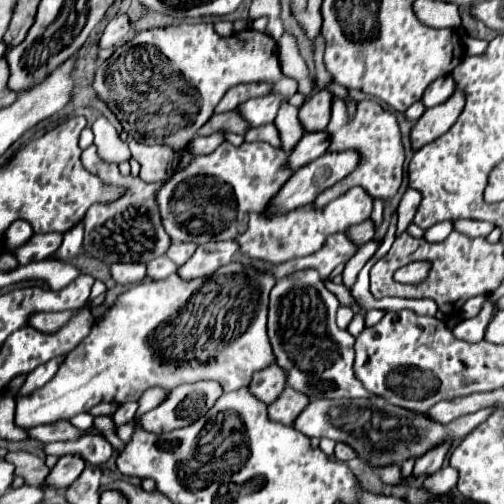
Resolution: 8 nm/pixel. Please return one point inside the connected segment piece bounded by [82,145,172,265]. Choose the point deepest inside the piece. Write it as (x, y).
(129, 230)

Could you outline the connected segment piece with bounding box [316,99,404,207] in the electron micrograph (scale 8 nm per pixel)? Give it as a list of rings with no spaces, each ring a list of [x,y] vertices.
[[[334,99],[332,105],[332,119],[326,127],[330,135],[330,149],[328,151],[344,151],[344,149],[358,149],[362,153],[362,161],[350,173],[346,179],[338,181],[330,189],[322,191],[316,197],[316,207],[322,207],[330,203],[332,199],[340,197],[344,191],[348,191],[354,185],[374,185],[374,197],[390,199],[396,195],[400,183],[402,183],[402,163],[404,163],[404,147],[402,137],[398,129],[398,121],[394,113],[384,111],[376,101],[360,101],[360,109],[350,117],[346,111],[346,105],[340,99]]]

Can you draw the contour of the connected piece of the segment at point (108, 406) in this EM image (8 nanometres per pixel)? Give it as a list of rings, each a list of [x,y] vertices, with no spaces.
[[[115,402],[113,403],[100,403],[96,406],[94,406],[89,413],[93,417],[97,417],[100,415],[109,415],[112,416],[115,411],[118,409],[119,405]]]

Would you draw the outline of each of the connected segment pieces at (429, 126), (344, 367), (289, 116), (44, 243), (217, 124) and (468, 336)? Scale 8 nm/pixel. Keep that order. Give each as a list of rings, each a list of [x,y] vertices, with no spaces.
[[[456,89],[454,95],[448,101],[436,105],[432,109],[426,109],[424,115],[420,117],[420,121],[414,125],[414,129],[410,133],[412,149],[418,151],[426,143],[444,135],[456,123],[458,115],[462,113],[464,103],[466,103],[464,99],[466,99],[466,95],[462,93],[462,89]]]
[[[314,269],[298,271],[282,277],[270,293],[268,337],[278,365],[288,371],[288,385],[306,393],[310,399],[350,399],[374,397],[354,377],[354,337],[336,325],[336,309],[340,307]]]
[[[288,101],[280,107],[278,115],[276,115],[276,127],[280,131],[280,139],[282,139],[282,149],[286,153],[290,153],[290,149],[294,149],[294,145],[302,139],[304,129],[302,123],[298,119],[298,109],[292,107]]]
[[[44,233],[44,235],[34,235],[30,237],[30,241],[26,241],[26,245],[18,247],[18,249],[6,249],[8,253],[12,253],[18,259],[18,265],[28,265],[34,259],[42,261],[48,259],[50,255],[56,253],[56,249],[62,243],[62,235],[60,233]]]
[[[234,109],[234,111],[222,113],[222,115],[212,115],[210,121],[198,131],[198,135],[210,135],[210,133],[216,133],[216,131],[244,135],[248,127],[250,127],[250,123],[238,113],[238,109]]]
[[[486,299],[482,311],[474,319],[466,319],[466,321],[462,321],[454,327],[454,337],[462,339],[462,341],[470,341],[470,343],[482,341],[484,333],[486,333],[486,327],[490,323],[490,315],[492,315],[492,305]]]

